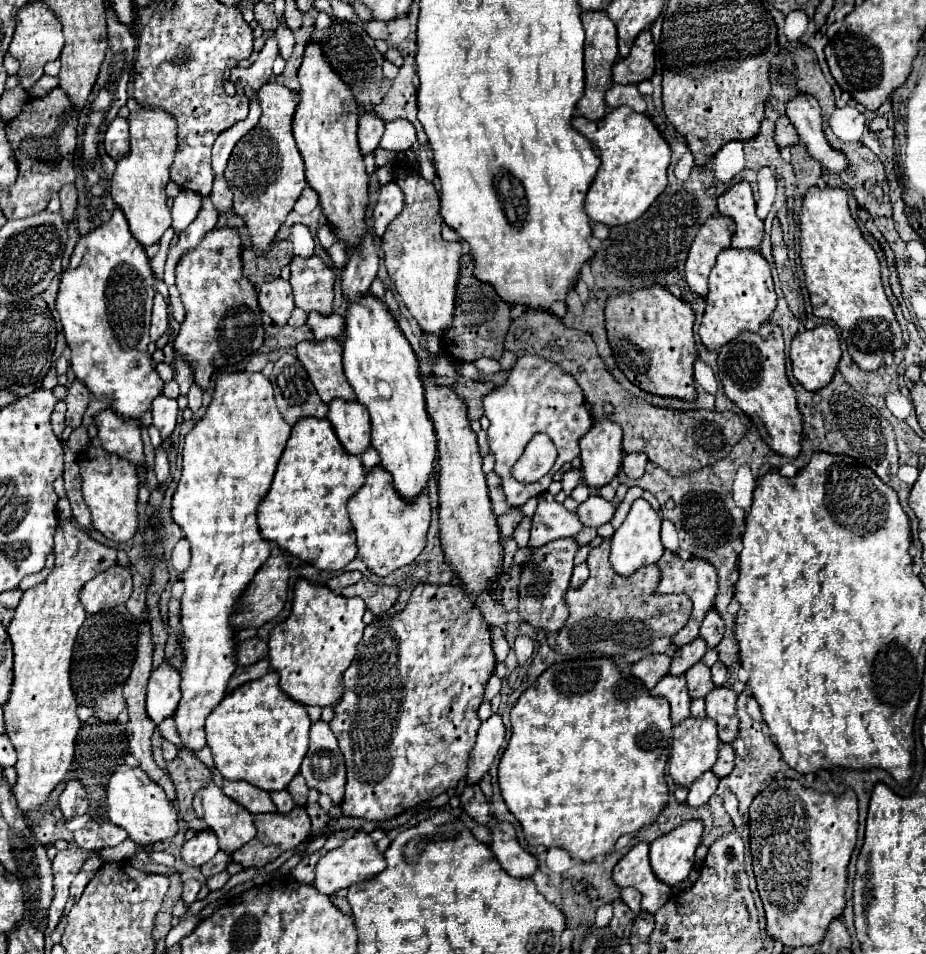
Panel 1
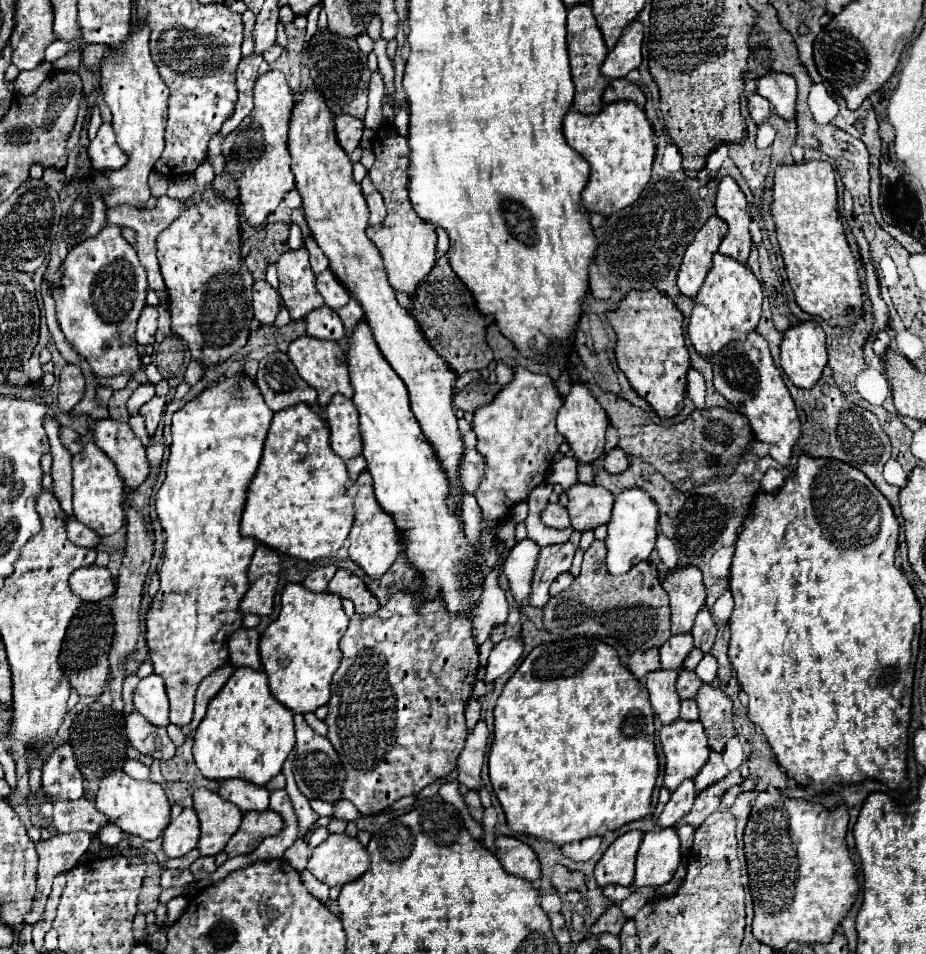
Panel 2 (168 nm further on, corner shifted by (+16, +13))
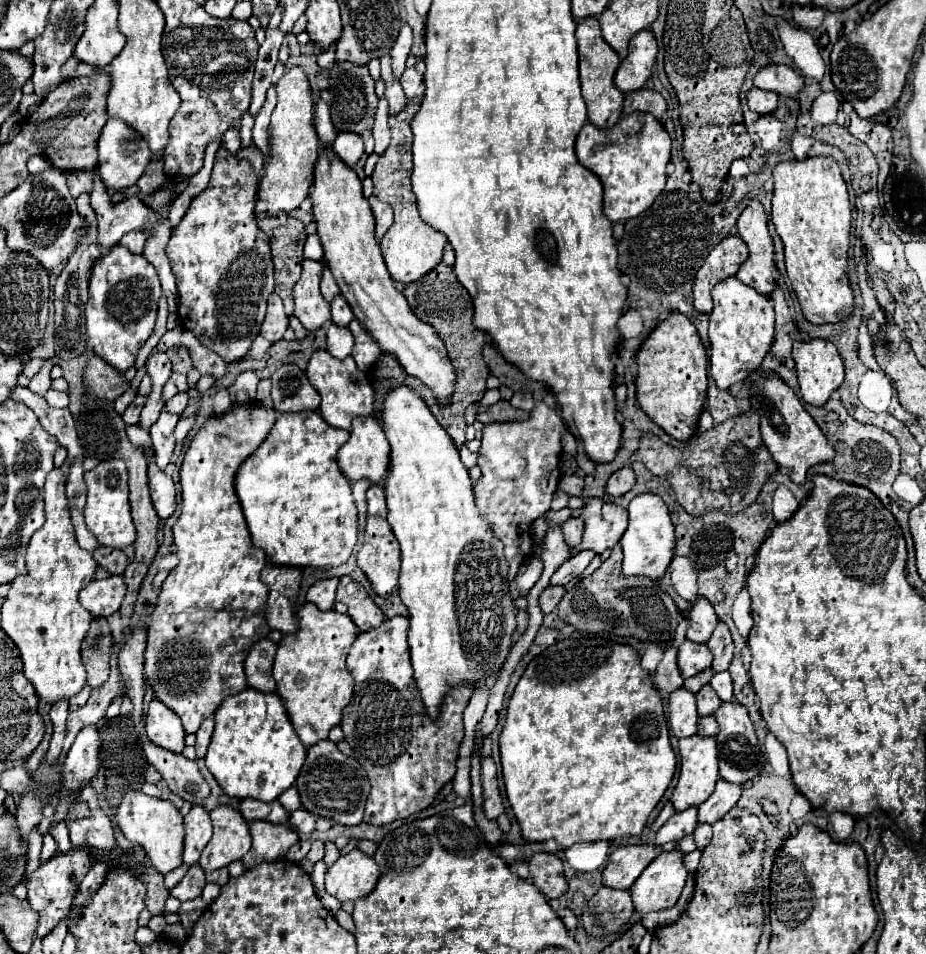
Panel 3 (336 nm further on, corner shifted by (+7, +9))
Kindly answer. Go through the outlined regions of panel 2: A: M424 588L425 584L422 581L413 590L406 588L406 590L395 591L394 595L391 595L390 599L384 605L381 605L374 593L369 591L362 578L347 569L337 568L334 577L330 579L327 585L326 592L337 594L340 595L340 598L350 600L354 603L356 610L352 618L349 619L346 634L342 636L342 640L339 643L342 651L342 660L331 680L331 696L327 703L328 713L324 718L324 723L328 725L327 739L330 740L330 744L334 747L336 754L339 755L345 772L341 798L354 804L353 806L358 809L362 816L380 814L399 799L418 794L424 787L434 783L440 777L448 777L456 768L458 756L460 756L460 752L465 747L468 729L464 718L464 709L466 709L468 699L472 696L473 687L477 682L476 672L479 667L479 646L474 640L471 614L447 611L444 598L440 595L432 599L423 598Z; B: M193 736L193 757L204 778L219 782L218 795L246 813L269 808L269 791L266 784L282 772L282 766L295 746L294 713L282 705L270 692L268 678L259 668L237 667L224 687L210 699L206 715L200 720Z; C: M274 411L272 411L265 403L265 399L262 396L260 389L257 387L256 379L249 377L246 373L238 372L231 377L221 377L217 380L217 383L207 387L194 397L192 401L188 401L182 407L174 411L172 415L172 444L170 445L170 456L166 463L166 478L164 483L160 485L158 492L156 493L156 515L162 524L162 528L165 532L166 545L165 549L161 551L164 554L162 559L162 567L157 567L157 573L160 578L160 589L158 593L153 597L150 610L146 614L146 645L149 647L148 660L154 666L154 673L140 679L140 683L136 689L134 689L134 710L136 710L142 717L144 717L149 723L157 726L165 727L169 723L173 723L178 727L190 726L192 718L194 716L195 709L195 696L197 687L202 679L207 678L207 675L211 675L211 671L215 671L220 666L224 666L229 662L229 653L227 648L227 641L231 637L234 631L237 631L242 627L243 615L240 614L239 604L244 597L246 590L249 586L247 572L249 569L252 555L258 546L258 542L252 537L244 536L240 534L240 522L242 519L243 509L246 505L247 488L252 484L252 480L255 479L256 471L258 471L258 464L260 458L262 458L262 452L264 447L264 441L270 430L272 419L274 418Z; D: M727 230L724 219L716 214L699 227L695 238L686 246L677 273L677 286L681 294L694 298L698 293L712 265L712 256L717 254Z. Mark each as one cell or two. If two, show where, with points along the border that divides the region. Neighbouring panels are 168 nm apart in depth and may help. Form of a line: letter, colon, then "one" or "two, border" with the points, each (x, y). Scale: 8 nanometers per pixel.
A: two, border (381, 605), (370, 615), (360, 616), (355, 613)
B: two, border (219, 782), (224, 778), (239, 777), (255, 785), (265, 786)
C: two, border (154, 672), (163, 679), (164, 690), (168, 699), (168, 719), (170, 722)
D: one

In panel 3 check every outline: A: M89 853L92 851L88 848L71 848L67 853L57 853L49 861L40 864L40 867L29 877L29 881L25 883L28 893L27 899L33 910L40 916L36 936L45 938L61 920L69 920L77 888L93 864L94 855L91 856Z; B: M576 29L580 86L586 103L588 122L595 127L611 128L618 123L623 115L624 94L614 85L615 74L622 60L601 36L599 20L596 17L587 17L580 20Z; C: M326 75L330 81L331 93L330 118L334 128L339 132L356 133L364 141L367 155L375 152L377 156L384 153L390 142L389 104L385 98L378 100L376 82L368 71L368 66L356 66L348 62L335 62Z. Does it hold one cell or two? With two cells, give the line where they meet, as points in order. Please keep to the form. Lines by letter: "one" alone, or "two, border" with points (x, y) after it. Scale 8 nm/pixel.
A: one
B: one
C: two, border (378, 100), (371, 127), (374, 151)

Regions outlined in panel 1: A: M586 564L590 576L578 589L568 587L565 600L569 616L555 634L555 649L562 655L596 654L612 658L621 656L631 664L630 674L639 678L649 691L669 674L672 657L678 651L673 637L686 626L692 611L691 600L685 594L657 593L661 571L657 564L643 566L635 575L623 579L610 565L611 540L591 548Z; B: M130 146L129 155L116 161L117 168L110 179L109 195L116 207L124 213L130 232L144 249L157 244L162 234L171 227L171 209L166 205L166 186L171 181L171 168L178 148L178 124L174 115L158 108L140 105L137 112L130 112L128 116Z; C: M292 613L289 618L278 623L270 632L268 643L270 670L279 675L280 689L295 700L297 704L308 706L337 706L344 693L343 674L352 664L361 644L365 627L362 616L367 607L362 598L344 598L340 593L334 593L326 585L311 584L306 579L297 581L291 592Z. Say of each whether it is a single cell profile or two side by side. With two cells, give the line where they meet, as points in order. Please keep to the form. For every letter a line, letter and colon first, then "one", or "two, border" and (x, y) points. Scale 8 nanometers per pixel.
A: two, border (671, 657), (666, 653), (655, 653), (646, 655), (631, 664)
B: one
C: one

